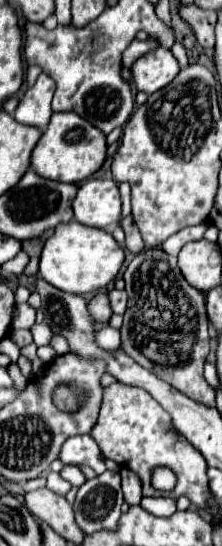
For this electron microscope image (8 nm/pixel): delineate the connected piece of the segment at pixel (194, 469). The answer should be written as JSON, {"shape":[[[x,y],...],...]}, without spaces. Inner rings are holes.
{"shape":[[[114,382],[108,388],[104,388],[104,402],[100,408],[100,416],[96,426],[92,428],[90,436],[98,442],[102,454],[114,462],[118,462],[124,468],[134,470],[144,484],[144,496],[172,496],[178,498],[186,494],[192,504],[206,508],[206,462],[184,436],[174,432],[170,424],[168,412],[142,388],[134,388],[122,382]],[[158,466],[166,466],[176,474],[176,486],[168,492],[160,492],[152,486],[152,472]]]}

